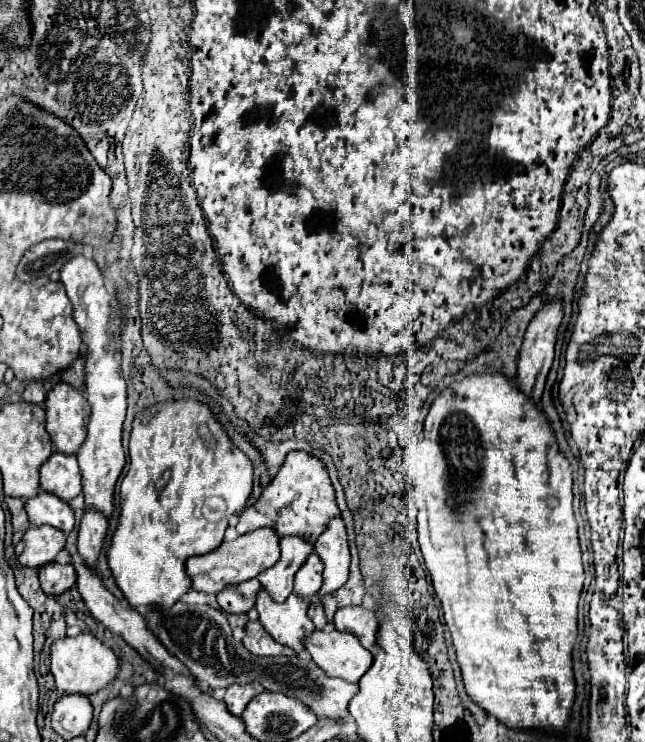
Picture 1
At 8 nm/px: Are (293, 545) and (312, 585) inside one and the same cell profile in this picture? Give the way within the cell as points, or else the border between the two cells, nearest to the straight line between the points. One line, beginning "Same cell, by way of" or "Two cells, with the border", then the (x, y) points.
Two cells, with the border (293, 593), (295, 574), (297, 574), (299, 568), (301, 568), (301, 566), (305, 564), (307, 558), (314, 551)

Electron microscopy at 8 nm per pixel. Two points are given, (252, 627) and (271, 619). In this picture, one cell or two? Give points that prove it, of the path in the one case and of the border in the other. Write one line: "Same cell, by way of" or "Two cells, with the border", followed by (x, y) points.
Two cells, with the border (258, 621), (261, 621), (261, 624), (276, 641), (289, 646), (289, 648), (293, 648), (296, 655)

